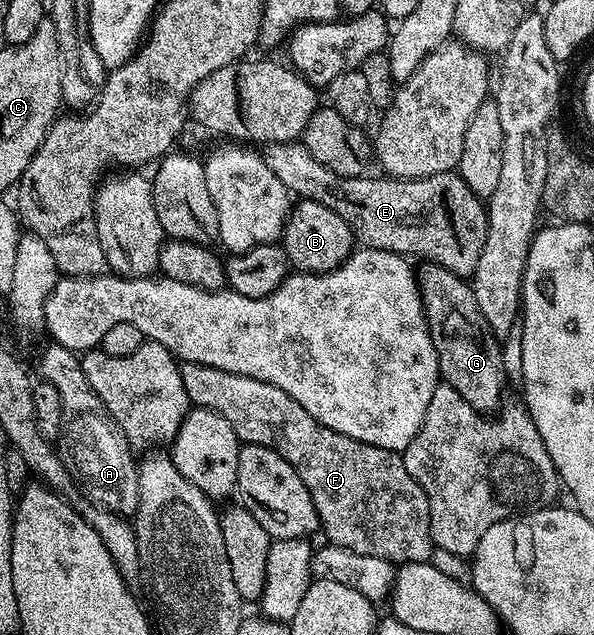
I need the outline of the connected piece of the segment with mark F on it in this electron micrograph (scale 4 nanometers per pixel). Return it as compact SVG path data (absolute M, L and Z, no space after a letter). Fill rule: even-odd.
M183 362L179 369L184 389L193 406L224 415L236 431L239 442L275 449L292 466L296 475L300 475L304 487L308 487L312 495L321 532L326 532L325 540L329 544L359 552L360 555L376 556L393 562L395 566L429 561L436 546L430 530L428 495L424 495L420 483L408 475L408 467L404 467L401 452L369 445L324 427L296 399L274 384L204 364Z

